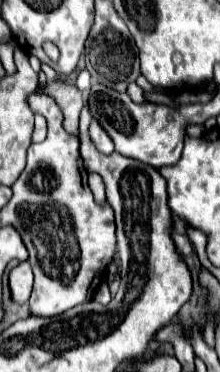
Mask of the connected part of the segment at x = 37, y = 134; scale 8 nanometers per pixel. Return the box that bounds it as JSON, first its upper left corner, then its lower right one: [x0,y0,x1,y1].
[31,114,47,142]

